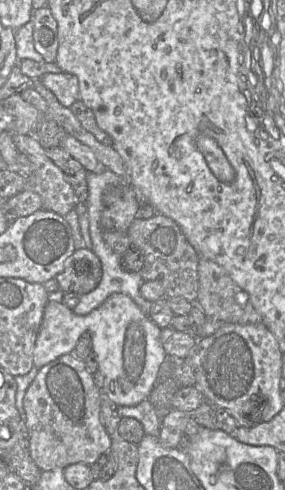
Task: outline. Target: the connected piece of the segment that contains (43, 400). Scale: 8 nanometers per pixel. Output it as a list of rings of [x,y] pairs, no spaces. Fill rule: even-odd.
[[[73,353],[64,354],[38,370],[24,396],[23,408],[29,433],[30,456],[41,471],[64,469],[75,463],[91,466],[103,453],[110,451],[112,436],[101,422],[101,392],[95,385],[93,374],[87,369],[86,362],[76,358]]]

